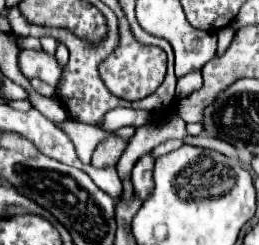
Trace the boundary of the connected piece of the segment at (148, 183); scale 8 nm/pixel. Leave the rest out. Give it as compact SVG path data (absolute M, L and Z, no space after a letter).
M151 154L143 156L135 168L133 168L133 188L135 188L135 196L143 202L151 196L153 192L153 158Z

